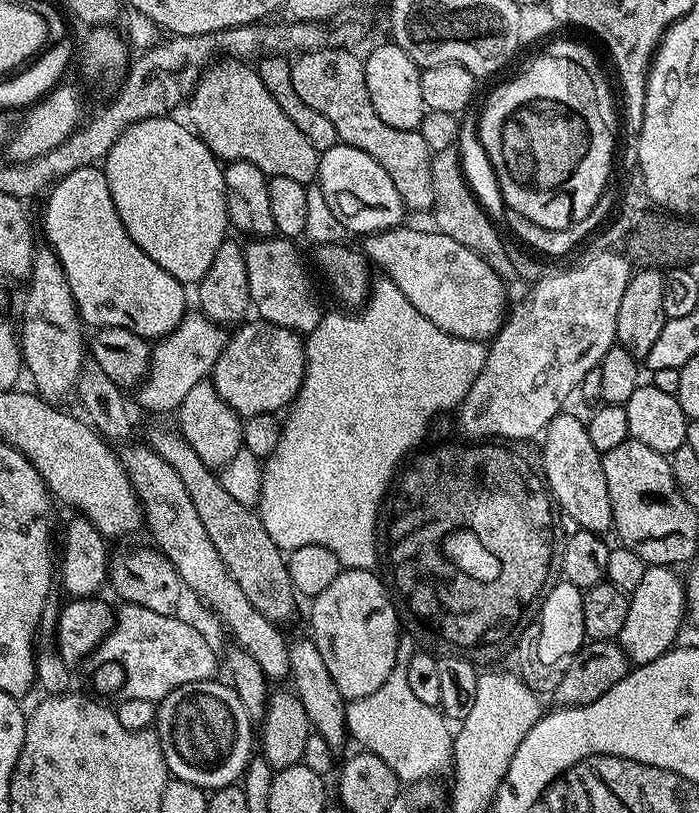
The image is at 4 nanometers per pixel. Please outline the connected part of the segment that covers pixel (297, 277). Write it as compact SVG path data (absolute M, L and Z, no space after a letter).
M281 236L261 237L249 242L245 245L244 257L253 309L265 323L308 335L320 321L322 308L314 298L310 278L293 245L295 243Z

